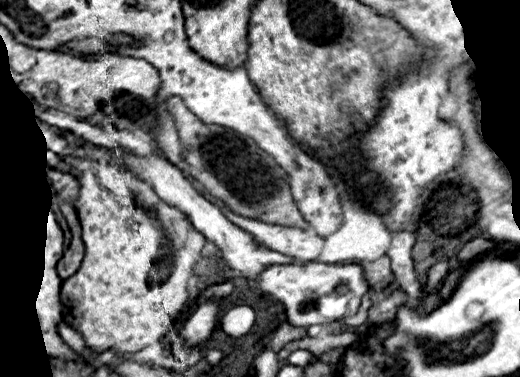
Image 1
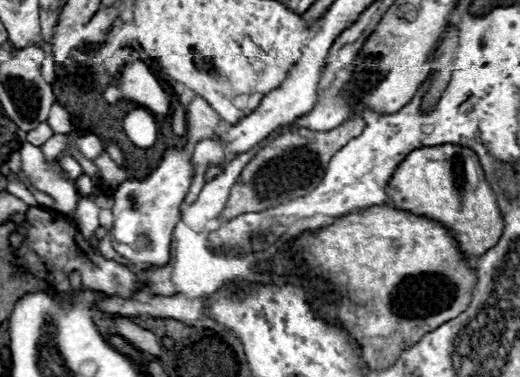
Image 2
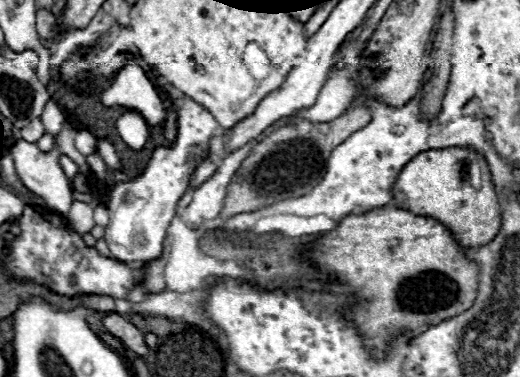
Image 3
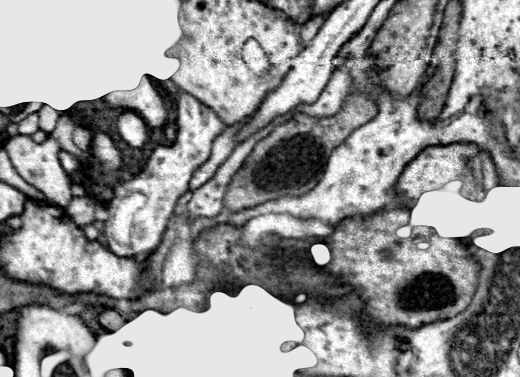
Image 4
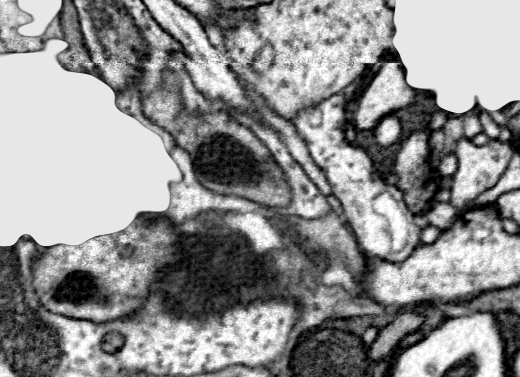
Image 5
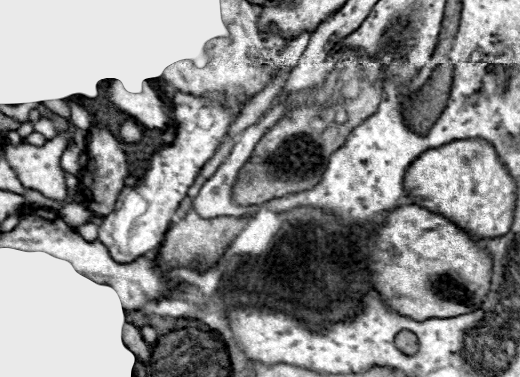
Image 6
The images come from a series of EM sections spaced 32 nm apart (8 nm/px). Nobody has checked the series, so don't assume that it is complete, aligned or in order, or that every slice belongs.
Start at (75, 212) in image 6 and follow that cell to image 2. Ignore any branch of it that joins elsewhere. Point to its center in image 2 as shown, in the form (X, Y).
(87, 213)

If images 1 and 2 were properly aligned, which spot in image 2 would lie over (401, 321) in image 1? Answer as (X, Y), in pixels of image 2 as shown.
(95, 292)

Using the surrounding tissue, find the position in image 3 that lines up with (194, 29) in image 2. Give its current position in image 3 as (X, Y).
(196, 38)

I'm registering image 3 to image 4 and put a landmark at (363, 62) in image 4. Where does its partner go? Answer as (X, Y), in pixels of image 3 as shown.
(361, 61)

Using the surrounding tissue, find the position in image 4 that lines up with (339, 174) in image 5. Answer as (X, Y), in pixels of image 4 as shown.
(181, 173)

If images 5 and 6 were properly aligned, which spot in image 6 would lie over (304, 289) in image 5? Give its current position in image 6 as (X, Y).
(215, 289)

